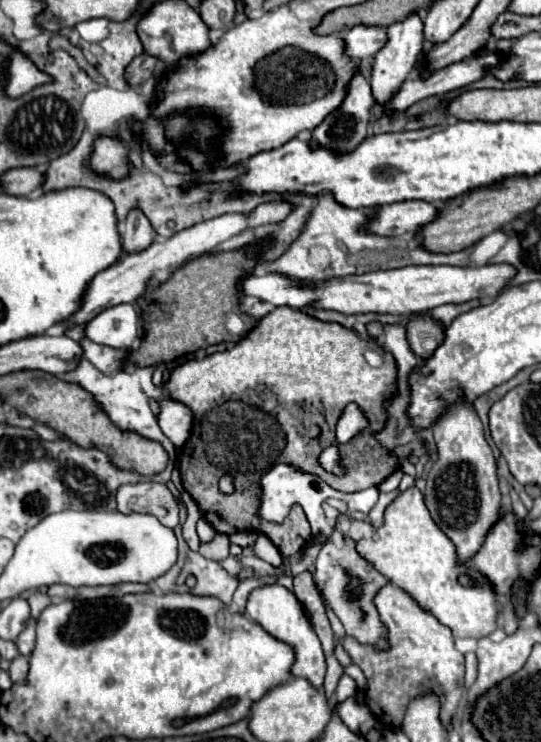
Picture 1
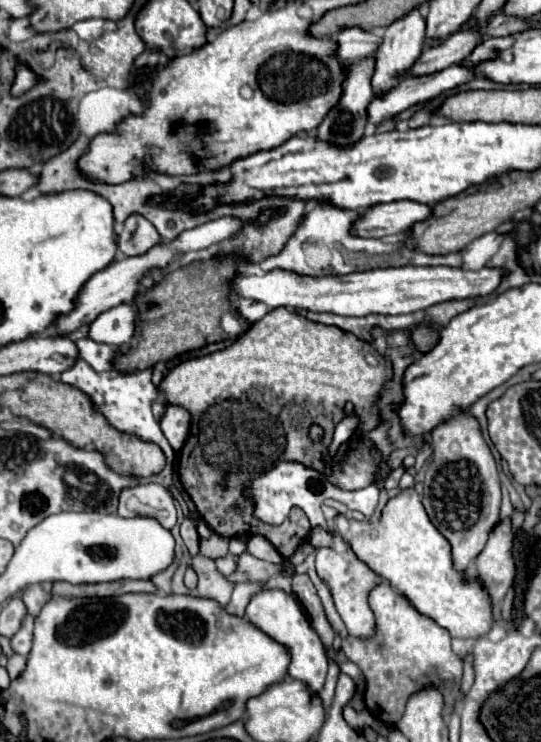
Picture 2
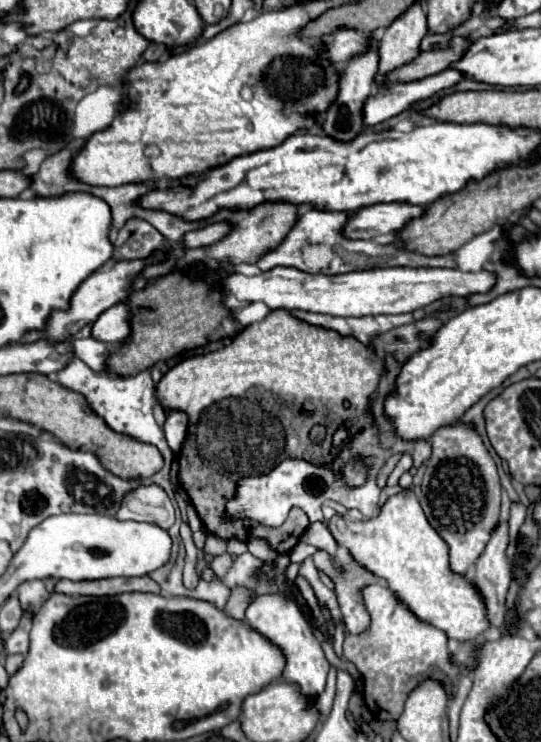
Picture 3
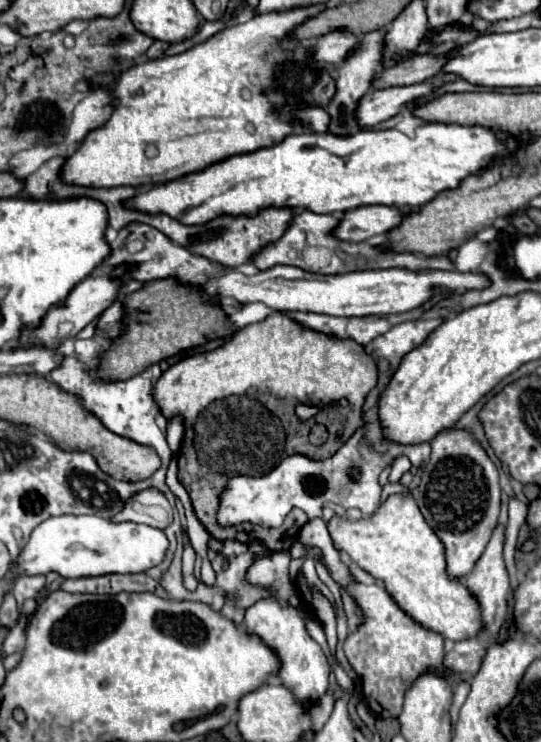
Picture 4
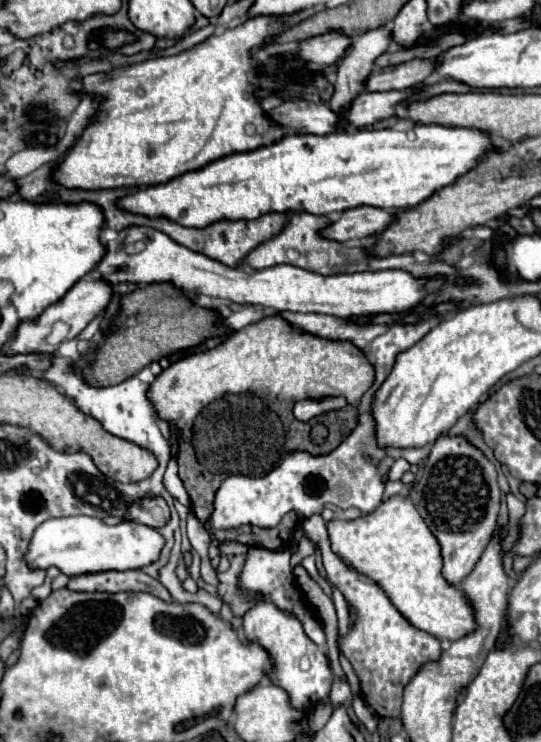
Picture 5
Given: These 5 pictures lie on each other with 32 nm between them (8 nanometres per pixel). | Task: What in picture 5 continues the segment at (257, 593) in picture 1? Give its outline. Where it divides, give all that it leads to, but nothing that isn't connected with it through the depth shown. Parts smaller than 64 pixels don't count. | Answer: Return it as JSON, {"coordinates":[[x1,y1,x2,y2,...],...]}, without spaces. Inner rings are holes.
{"coordinates":[[270,600,256,602,246,614,244,614,244,638,250,642,258,642,268,650,268,654,274,660,274,668,268,672,268,676,282,686,290,694,290,702,294,708,306,712,312,710,322,698,330,696,332,686,332,670,328,666,328,678,326,678,326,664,328,658,320,646,316,646,310,638,306,638,302,630,302,622,294,618,294,614,280,610]]}

